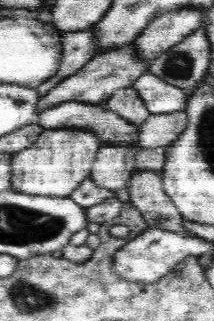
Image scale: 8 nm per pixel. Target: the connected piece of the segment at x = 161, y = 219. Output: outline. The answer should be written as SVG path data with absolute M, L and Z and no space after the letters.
M135 171L127 185L130 202L141 212L148 227L160 228L161 231L170 232L173 235L198 238L191 230L187 230L180 211L163 188L160 174L152 171Z

